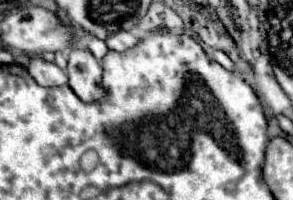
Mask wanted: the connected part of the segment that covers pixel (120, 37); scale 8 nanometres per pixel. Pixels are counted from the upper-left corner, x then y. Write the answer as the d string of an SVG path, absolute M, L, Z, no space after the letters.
M119 30L119 32L111 34L105 42L107 42L107 46L109 46L111 50L119 50L119 52L123 52L123 50L135 46L135 42L139 42L139 40L137 40L131 32L127 32L127 30Z

